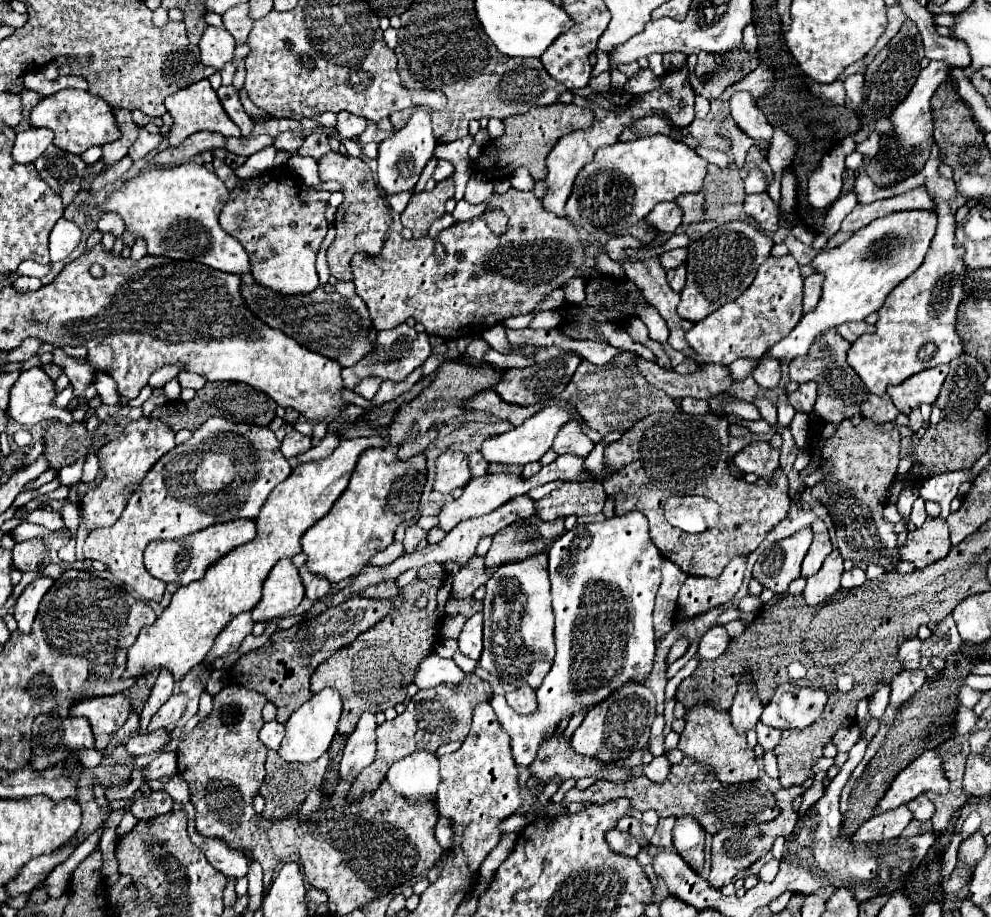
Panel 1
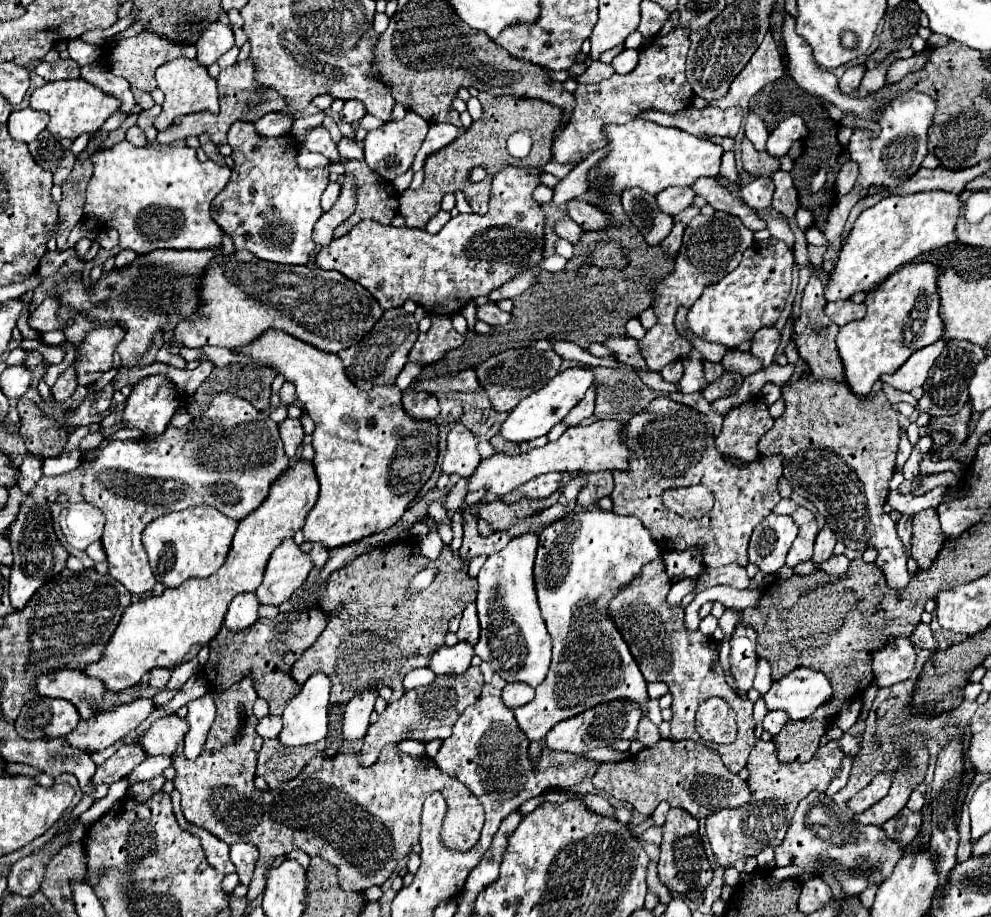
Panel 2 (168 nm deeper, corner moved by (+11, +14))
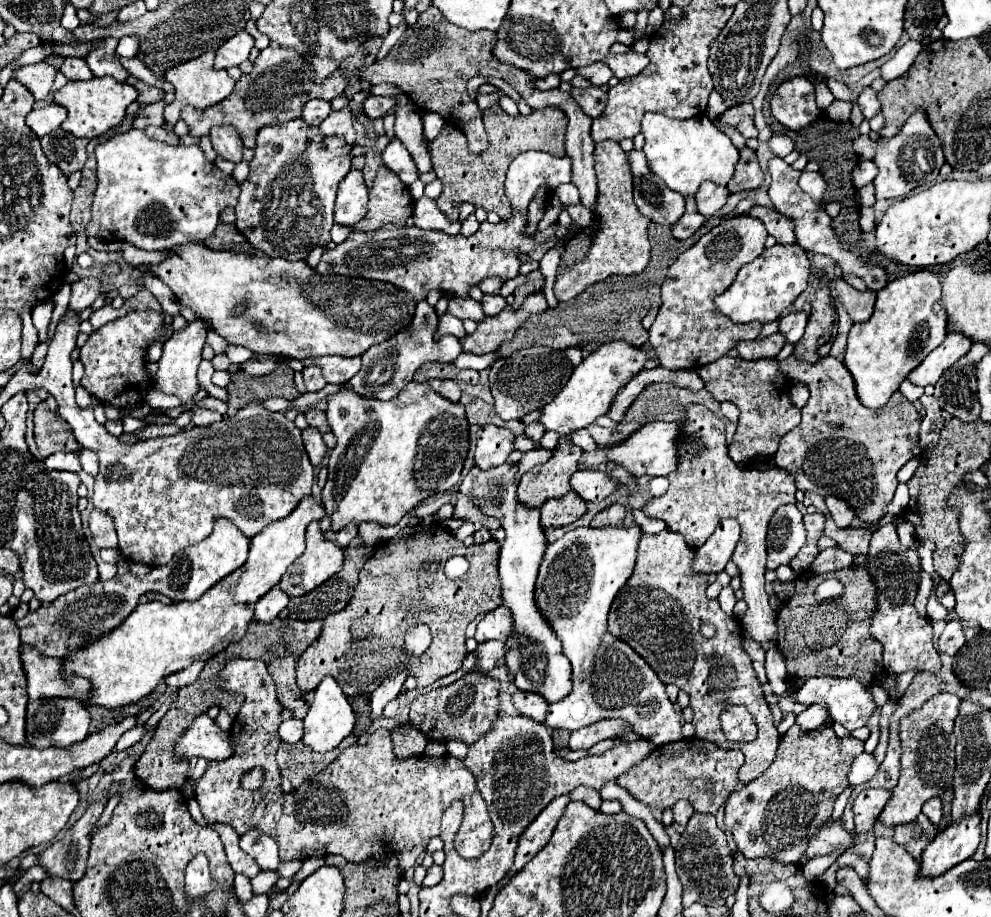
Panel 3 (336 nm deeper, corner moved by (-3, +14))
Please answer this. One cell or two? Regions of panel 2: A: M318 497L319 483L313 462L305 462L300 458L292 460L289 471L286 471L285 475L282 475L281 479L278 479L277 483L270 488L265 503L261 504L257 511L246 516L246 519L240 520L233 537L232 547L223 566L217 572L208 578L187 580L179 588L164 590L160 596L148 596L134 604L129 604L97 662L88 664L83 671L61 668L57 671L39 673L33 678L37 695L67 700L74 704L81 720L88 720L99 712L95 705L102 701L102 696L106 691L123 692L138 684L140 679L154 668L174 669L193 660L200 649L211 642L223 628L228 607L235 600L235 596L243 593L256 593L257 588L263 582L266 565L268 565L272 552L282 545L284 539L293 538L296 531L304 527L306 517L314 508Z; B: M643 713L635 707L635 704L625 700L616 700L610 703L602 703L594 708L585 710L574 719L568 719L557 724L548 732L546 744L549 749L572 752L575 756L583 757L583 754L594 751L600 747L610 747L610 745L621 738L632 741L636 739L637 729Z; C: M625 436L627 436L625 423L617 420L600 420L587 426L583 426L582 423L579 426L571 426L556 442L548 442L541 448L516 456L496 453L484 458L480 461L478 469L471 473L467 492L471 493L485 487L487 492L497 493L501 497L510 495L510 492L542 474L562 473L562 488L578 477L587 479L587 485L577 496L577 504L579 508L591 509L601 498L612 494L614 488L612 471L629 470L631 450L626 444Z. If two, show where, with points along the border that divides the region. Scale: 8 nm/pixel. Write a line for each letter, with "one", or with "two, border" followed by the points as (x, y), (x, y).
A: two, border (82, 672), (97, 677), (103, 683), (106, 690)
B: one
C: two, border (611, 471), (566, 471), (562, 473)

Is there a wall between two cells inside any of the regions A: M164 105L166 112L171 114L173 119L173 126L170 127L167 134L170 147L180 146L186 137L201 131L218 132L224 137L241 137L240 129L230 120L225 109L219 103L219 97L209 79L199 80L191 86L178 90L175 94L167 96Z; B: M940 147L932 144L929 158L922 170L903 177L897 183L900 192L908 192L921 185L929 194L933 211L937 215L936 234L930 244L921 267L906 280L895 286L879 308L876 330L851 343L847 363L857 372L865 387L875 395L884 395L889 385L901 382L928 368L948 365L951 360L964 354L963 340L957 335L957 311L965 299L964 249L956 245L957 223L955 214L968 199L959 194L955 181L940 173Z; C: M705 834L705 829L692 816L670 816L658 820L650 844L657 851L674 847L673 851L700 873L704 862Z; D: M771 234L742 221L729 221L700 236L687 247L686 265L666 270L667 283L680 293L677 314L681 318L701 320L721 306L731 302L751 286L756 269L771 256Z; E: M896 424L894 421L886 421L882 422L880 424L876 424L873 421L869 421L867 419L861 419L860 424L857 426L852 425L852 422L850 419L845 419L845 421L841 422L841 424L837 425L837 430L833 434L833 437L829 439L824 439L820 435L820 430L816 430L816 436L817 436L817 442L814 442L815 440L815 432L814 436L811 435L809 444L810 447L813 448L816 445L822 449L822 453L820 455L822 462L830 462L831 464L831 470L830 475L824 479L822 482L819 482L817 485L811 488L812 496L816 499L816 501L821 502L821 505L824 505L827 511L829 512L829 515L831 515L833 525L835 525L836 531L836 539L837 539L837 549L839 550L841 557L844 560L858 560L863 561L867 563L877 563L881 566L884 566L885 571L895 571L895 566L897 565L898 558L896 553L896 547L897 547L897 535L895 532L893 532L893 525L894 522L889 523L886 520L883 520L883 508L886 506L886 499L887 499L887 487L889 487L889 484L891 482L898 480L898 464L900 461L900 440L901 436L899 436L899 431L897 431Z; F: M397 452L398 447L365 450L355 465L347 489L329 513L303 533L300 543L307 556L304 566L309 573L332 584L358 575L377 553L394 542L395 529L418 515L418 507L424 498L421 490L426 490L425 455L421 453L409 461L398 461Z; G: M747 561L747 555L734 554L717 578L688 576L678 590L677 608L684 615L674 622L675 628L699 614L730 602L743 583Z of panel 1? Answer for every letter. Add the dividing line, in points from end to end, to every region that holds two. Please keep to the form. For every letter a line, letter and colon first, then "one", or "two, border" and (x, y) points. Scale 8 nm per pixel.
A: one
B: one
C: two, border (676, 817), (671, 831), (673, 846)
D: two, border (686, 265), (685, 282), (680, 293)
E: one
F: one
G: one

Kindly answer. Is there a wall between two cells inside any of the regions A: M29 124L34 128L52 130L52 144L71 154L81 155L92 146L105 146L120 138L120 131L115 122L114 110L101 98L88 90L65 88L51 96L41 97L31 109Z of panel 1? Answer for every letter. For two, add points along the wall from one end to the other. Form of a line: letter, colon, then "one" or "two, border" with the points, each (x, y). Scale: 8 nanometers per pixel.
A: one

